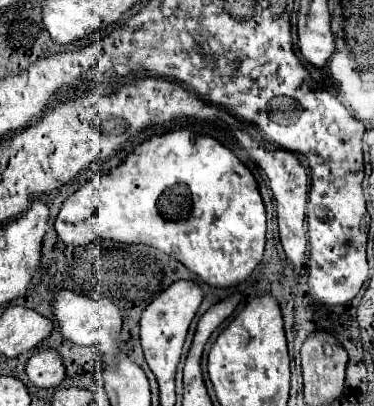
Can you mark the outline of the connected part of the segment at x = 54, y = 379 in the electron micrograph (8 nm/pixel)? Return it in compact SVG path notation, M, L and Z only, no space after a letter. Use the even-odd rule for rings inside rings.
M39 349L27 361L27 377L43 389L53 389L65 379L65 365L55 349Z

